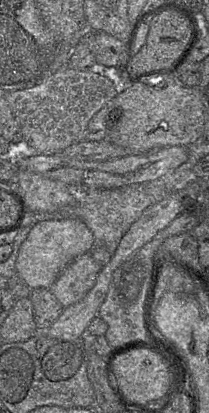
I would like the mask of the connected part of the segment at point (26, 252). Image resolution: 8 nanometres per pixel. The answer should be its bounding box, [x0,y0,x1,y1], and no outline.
[16,218,94,290]

